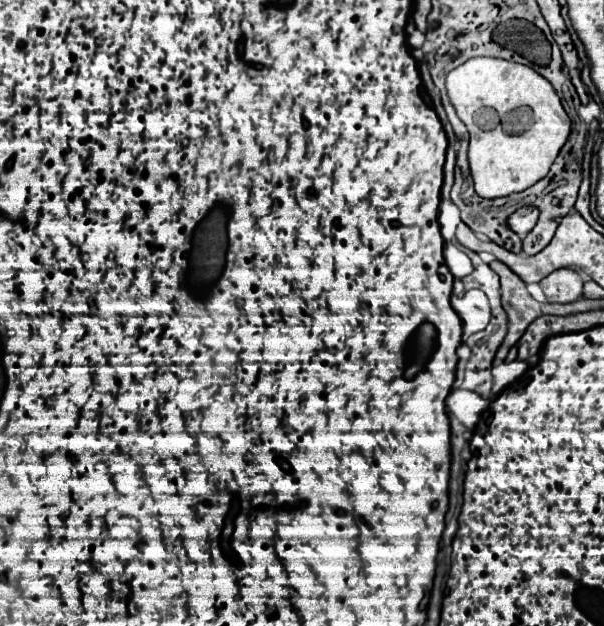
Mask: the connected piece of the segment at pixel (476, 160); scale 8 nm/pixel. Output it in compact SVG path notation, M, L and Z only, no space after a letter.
M485 56L471 58L447 74L447 94L469 130L469 168L481 198L499 198L531 188L547 176L571 134L571 120L555 88L525 64Z

